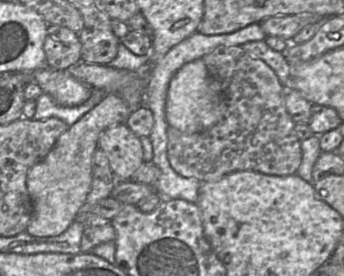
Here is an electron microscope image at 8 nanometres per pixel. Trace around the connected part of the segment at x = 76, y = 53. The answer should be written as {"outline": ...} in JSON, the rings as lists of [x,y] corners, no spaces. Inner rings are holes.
{"outline":[[[48,26],[43,49],[48,67],[56,70],[68,69],[81,61],[79,34],[63,26]]]}

